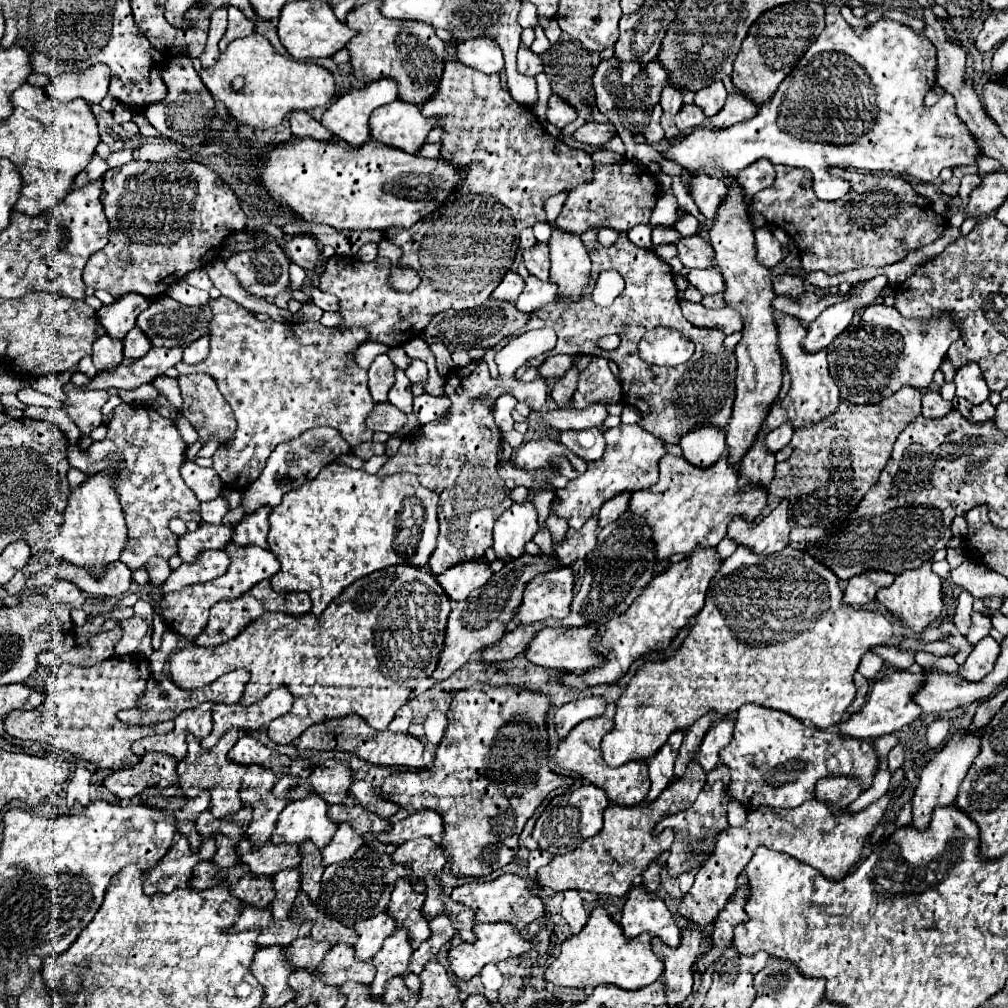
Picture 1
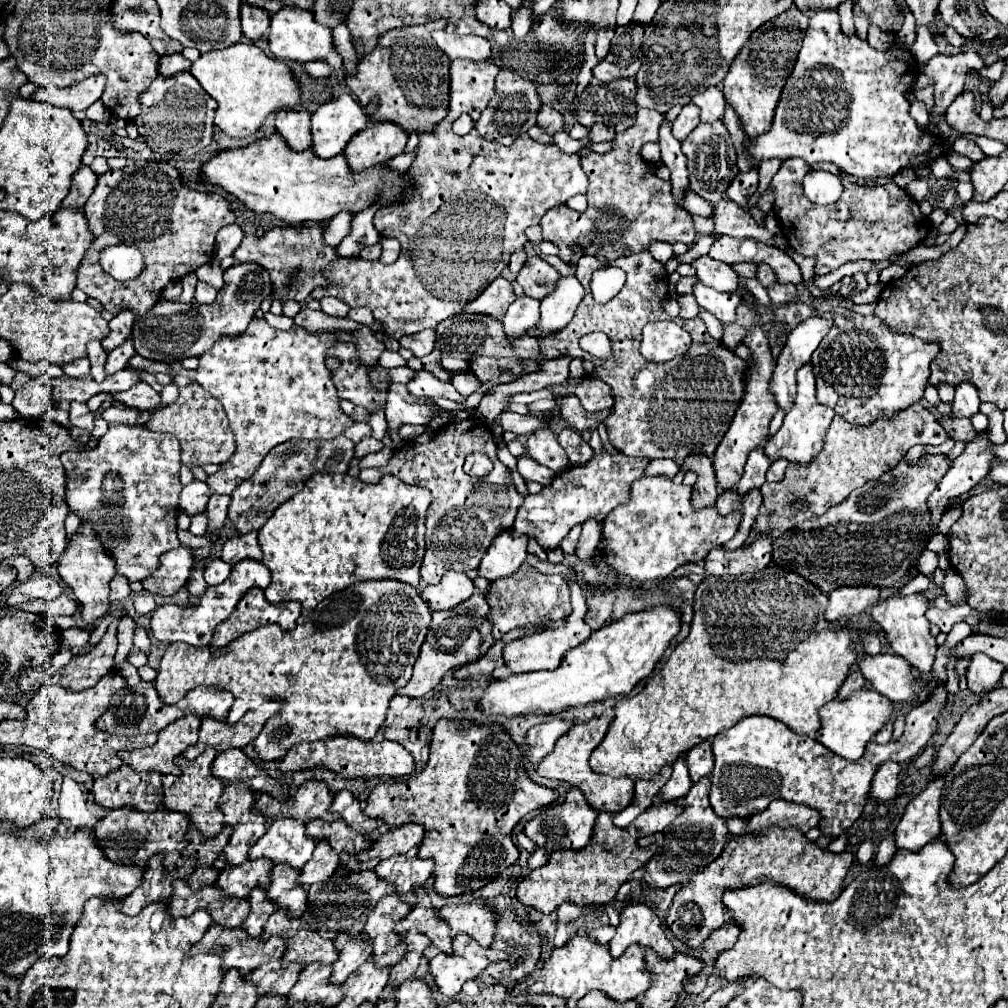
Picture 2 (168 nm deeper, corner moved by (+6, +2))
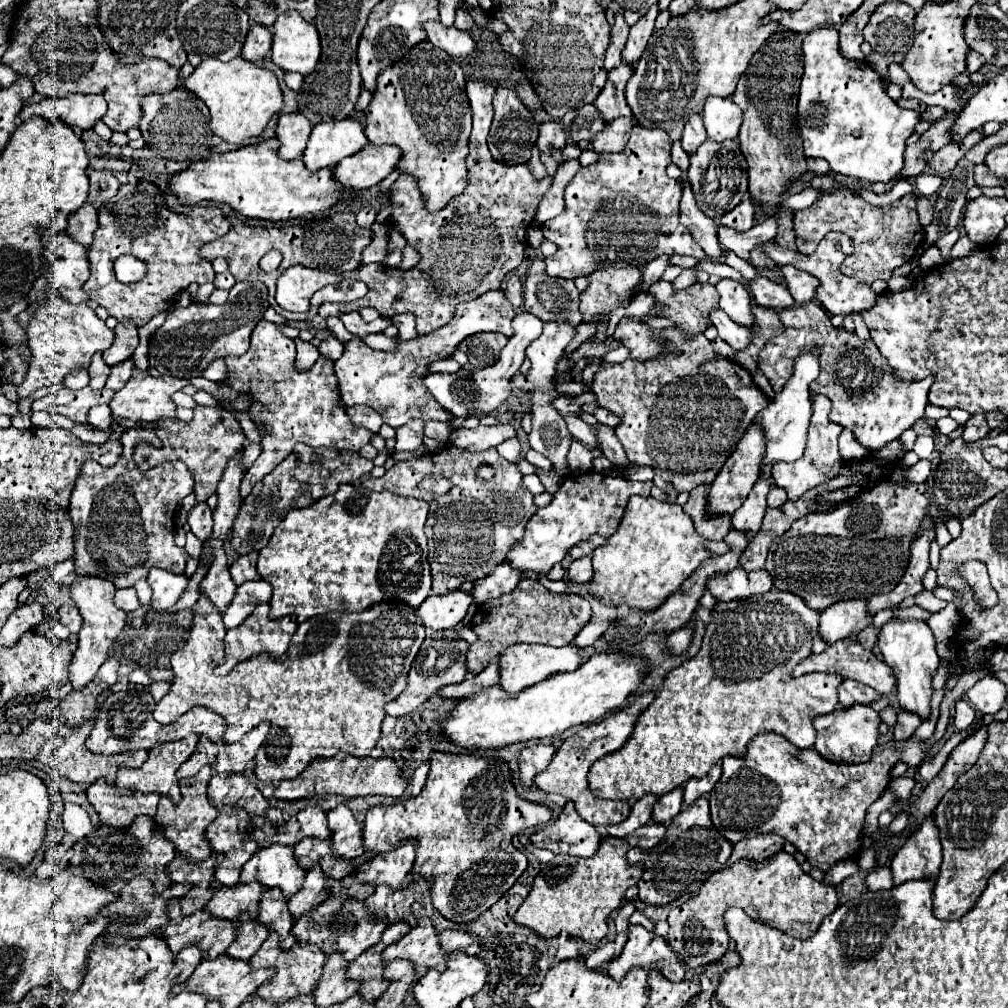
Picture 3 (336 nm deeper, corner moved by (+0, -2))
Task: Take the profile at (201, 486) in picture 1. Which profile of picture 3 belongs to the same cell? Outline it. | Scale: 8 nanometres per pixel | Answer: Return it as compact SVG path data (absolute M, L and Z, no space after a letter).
M197 504L191 512L189 512L189 528L191 532L207 542L211 538L211 528L213 528L213 512L207 504Z

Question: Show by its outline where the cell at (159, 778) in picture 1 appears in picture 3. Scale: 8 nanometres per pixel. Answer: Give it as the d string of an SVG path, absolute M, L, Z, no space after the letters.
M105 780L93 782L87 790L87 800L95 808L99 822L103 826L115 826L115 828L127 828L137 816L155 816L159 796L155 794L139 794L139 792L127 792L117 790L115 786L109 786Z

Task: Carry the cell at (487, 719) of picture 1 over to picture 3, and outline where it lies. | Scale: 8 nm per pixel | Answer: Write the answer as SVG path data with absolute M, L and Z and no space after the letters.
M433 752L431 772L427 776L423 792L417 798L407 800L409 804L399 802L395 806L369 808L363 826L363 846L371 854L385 854L399 848L405 840L413 840L417 856L409 880L415 882L419 878L431 878L431 902L435 910L457 924L465 924L479 918L483 908L491 908L515 884L515 880L527 868L527 858L513 848L511 838L521 830L545 824L551 818L551 808L527 802L521 796L517 796L511 784L511 770L507 764L497 762L493 768L489 768L489 758L475 758L473 754Z

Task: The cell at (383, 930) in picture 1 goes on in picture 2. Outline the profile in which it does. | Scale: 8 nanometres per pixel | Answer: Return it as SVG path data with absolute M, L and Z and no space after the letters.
M357 934L357 936L337 936L335 938L335 948L339 950L339 958L333 964L333 974L331 974L331 982L333 984L343 984L347 980L347 976L351 972L355 972L369 956L371 956L371 948L369 948L369 940L365 942L365 936Z

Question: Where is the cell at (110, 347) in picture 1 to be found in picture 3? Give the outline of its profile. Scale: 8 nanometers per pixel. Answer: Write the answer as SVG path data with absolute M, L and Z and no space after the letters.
M97 352L97 354L91 358L91 366L89 366L89 376L91 376L89 386L91 386L93 390L103 388L103 386L105 386L107 376L109 376L109 370L111 370L111 368L109 368L109 366L103 362L101 354Z

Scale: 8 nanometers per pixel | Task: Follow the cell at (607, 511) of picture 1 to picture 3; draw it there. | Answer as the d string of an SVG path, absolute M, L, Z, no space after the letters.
M581 558L579 562L573 562L567 570L567 580L573 584L585 584L591 580L591 576L593 576L593 568L589 558Z

